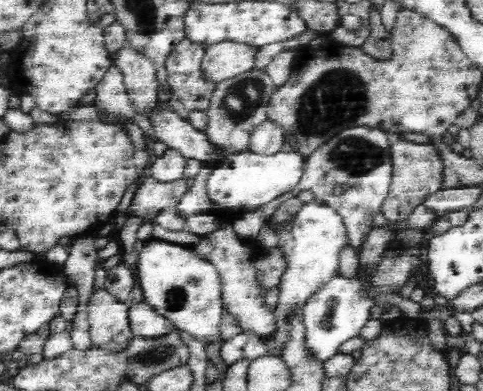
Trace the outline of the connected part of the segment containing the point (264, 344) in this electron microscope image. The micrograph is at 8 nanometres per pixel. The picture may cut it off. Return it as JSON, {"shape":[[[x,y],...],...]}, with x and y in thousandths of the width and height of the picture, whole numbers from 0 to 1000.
{"shape":[[[656,512],[623,527],[611,558],[594,573],[565,570],[582,639],[590,660],[590,693],[573,729],[578,731],[578,770],[565,793],[569,803],[569,841],[565,852],[536,862],[526,847],[499,847],[470,867],[455,900],[470,931],[487,928],[495,918],[532,918],[551,908],[582,910],[586,890],[600,864],[600,811],[627,790],[656,744],[700,698],[704,647],[720,624],[718,591],[710,560],[687,529]]]}

